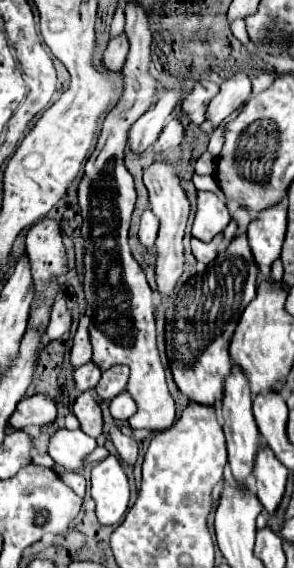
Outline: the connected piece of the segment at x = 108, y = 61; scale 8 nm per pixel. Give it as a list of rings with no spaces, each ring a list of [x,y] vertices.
[[[122,33],[118,37],[112,37],[110,45],[104,53],[104,65],[112,71],[120,71],[124,67],[128,51],[130,51],[130,41],[126,39],[126,33]]]

